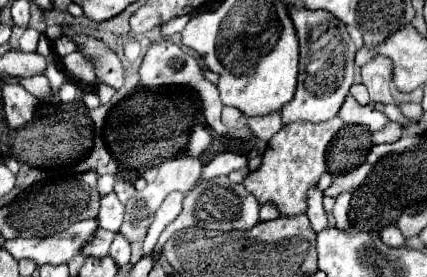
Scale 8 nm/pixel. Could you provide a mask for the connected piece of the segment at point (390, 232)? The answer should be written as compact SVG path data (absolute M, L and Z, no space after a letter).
M383 226L381 230L379 230L379 236L383 238L383 242L387 244L387 246L393 246L393 248L399 248L399 246L405 246L405 238L403 238L403 234L399 232L399 228L397 226Z

